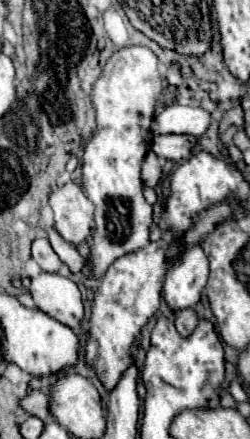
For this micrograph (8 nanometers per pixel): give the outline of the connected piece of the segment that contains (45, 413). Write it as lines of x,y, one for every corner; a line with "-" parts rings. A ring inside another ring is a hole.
42,391
28,393
22,399
22,407
26,409
28,415
34,415
42,421
48,421
48,417
52,419
52,415
50,415
50,395
48,393
42,393

